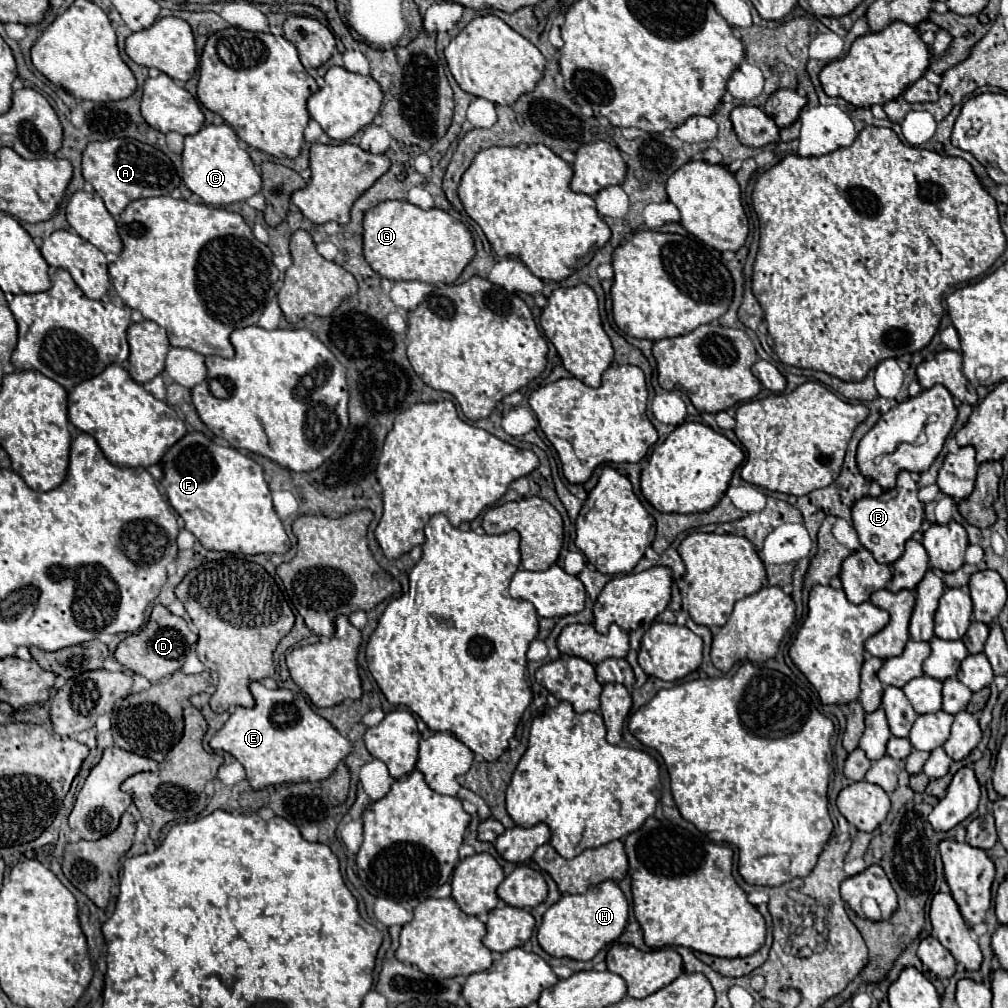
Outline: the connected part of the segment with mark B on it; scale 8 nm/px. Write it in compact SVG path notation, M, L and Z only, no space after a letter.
M901 471L897 477L895 489L885 491L879 497L863 497L853 507L853 527L859 535L861 545L873 553L877 563L893 565L905 549L905 541L911 539L913 533L917 533L923 525L923 505L917 499L917 483L913 481L909 471Z

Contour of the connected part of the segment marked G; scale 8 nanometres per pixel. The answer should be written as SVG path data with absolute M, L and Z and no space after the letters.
M383 201L365 213L363 255L373 271L393 281L453 283L475 255L469 229L441 209L421 209L409 201Z

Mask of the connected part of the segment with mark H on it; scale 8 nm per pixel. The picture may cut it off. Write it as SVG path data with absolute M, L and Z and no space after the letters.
M603 881L599 887L589 887L583 895L563 895L543 915L537 931L539 945L553 957L571 957L579 961L593 959L605 945L613 943L627 925L629 903L615 881Z

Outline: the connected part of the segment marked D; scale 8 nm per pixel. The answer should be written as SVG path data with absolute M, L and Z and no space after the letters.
M155 605L149 617L149 623L139 633L129 635L119 643L115 651L115 659L127 669L131 669L133 673L139 673L155 683L165 675L171 675L181 669L181 665L185 663L185 653L189 653L189 647L193 647L197 639L199 639L197 633L189 629L189 623L183 617L173 615L163 605Z

